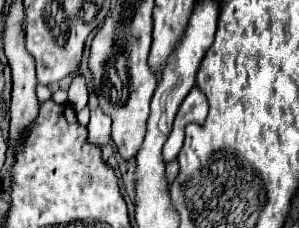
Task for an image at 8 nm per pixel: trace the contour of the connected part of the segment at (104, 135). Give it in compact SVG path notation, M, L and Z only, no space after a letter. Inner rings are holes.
M90 95L88 101L92 115L90 115L90 125L87 126L88 141L96 143L98 147L110 145L112 143L112 119L100 109L96 95Z

